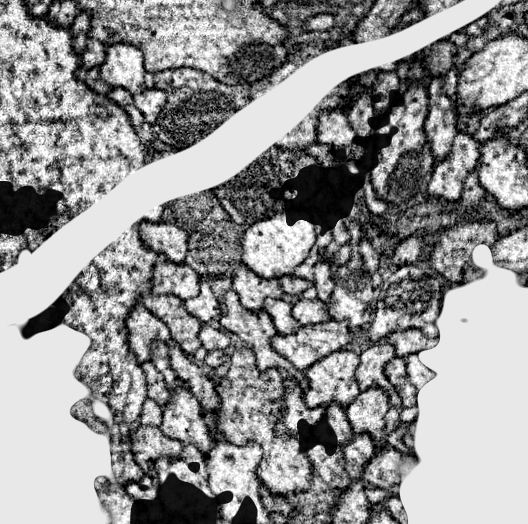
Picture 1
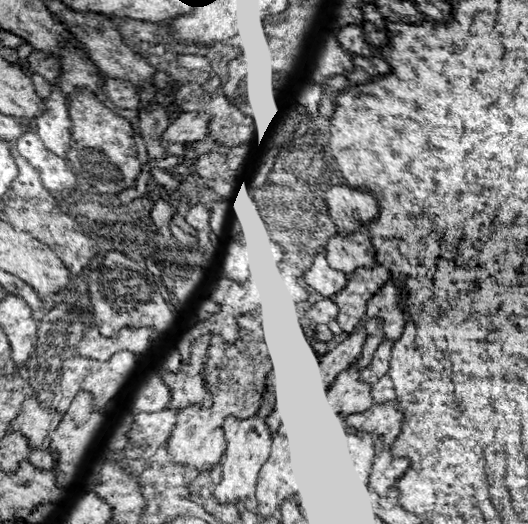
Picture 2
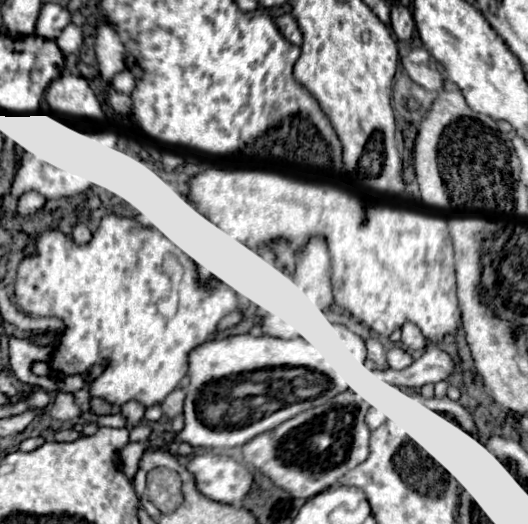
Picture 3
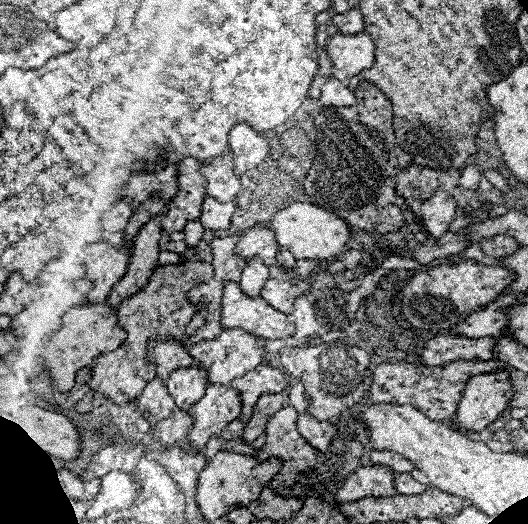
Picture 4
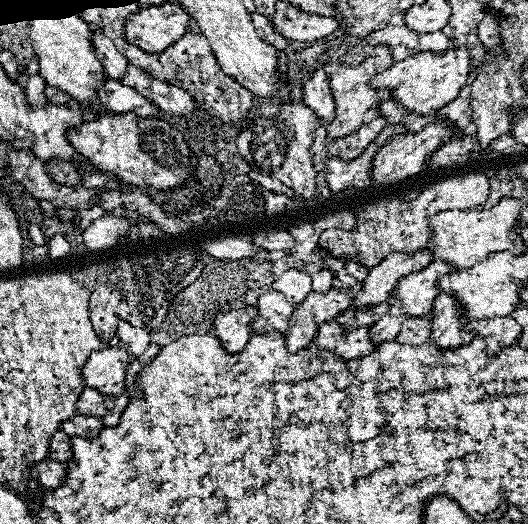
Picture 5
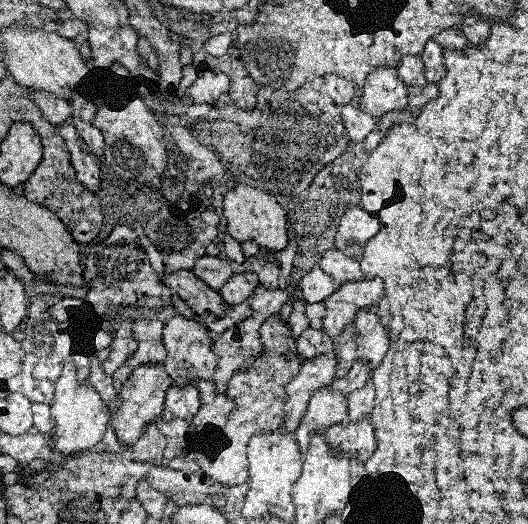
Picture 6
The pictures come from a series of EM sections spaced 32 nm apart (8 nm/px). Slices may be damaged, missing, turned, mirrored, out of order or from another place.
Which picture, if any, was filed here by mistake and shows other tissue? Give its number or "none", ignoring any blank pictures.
3

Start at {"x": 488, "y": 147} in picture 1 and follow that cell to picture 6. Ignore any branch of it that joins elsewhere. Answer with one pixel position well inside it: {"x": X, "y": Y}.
{"x": 17, "y": 156}

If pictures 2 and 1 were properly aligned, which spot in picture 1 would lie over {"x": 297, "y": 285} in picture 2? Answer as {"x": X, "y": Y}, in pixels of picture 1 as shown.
{"x": 230, "y": 316}

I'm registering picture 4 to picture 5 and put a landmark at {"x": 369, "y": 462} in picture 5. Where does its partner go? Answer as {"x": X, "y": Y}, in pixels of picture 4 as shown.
{"x": 58, "y": 132}

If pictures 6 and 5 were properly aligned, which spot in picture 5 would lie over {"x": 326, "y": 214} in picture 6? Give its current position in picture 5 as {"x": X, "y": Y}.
{"x": 222, "y": 298}

